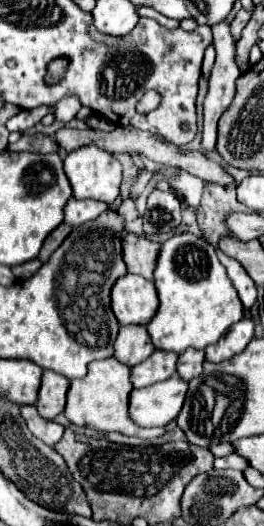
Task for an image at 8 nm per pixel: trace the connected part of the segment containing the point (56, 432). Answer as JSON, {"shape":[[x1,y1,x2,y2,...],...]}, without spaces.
{"shape":[[21,406,21,416,23,416,23,420,27,422,27,426,29,426,29,430,33,432,33,436,39,438,41,442,53,446,57,440,61,440,65,428,63,428,61,424,53,422,53,420,41,418,35,406]]}

